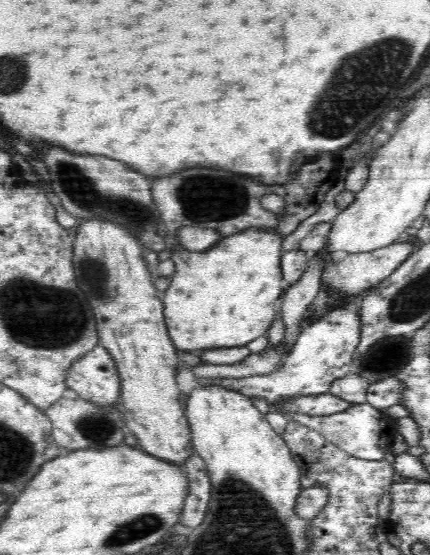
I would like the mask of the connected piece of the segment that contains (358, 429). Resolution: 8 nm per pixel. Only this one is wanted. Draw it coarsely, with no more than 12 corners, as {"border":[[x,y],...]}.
{"border":[[367,402],[329,415],[288,413],[365,461],[391,458],[393,421]]}

